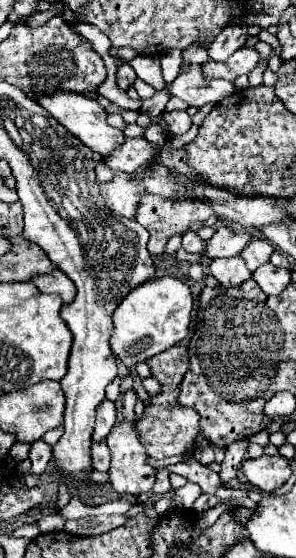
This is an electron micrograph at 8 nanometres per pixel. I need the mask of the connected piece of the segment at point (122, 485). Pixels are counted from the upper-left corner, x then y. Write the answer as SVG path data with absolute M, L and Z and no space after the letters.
M121 418L107 436L107 446L111 450L111 470L109 470L109 484L121 496L139 496L149 494L155 484L155 468L147 464L147 450L139 438L135 428L135 420Z

